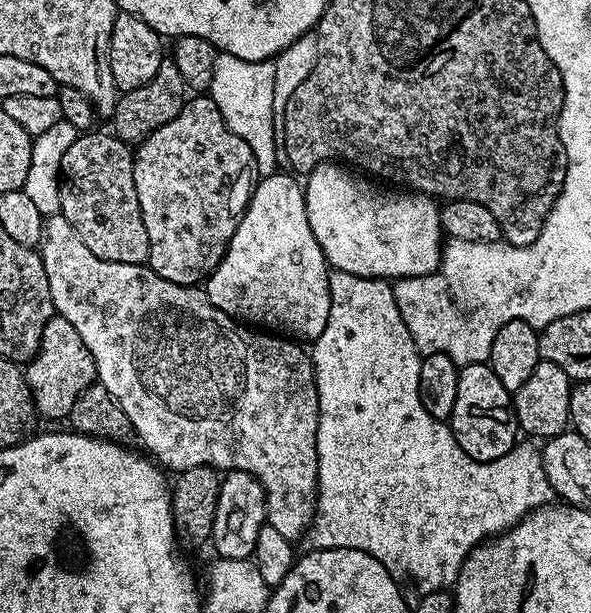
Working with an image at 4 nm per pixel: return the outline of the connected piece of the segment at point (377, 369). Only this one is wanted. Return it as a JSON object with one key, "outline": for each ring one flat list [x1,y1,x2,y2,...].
{"outline":[[330,270,329,296,331,309,327,317,327,329,319,333,319,337,311,347,313,372,317,374,319,429,317,430,317,509,307,531,307,539,310,539,313,542,312,546,317,549,323,547,359,549,380,561,394,579,398,581,410,579,418,587,421,595,452,588,456,584,457,574,460,573,466,557,482,541,495,537,513,527,514,524,520,523,529,512,536,511,538,507,554,502,553,486,551,481,547,481,540,450,536,446,533,448,531,444,521,441,507,453,503,453,503,457,480,463,467,457,467,453,459,449,459,441,455,441,453,430,449,428,448,422,431,417,431,413,423,409,423,401,419,397,419,365,423,356,411,337,411,329,403,325,403,313,399,313,399,305,395,305,395,293,390,280,364,279,351,273]]}

